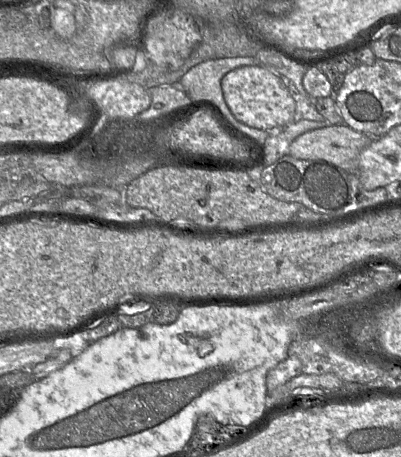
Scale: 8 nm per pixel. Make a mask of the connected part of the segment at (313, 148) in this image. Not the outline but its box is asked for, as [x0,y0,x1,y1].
[288,123,372,173]

